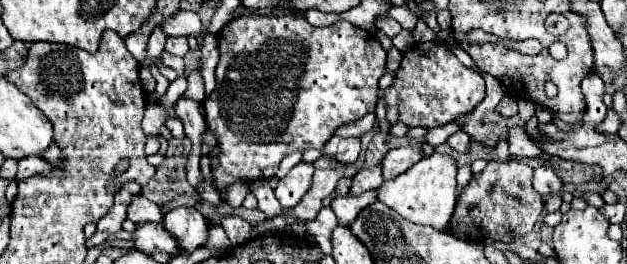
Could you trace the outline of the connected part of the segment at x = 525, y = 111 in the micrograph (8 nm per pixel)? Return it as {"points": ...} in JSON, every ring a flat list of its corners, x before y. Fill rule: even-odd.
{"points":[[484,73,482,76,486,85,485,98,473,112,457,118,457,122,463,124,463,130,485,148,495,148,499,140,507,140,509,130,515,126,519,126,527,134,525,124,535,114,536,104,531,100,525,100,521,102,517,116,503,118,495,108,506,97,505,88,490,74]]}

